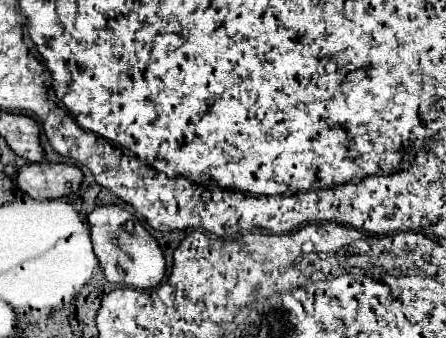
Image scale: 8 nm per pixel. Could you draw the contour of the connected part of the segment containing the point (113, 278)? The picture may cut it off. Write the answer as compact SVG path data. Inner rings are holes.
M96 206L90 216L90 232L94 254L100 260L104 276L114 284L128 284L134 288L156 288L166 274L164 254L154 236L140 224L140 220L122 206Z

